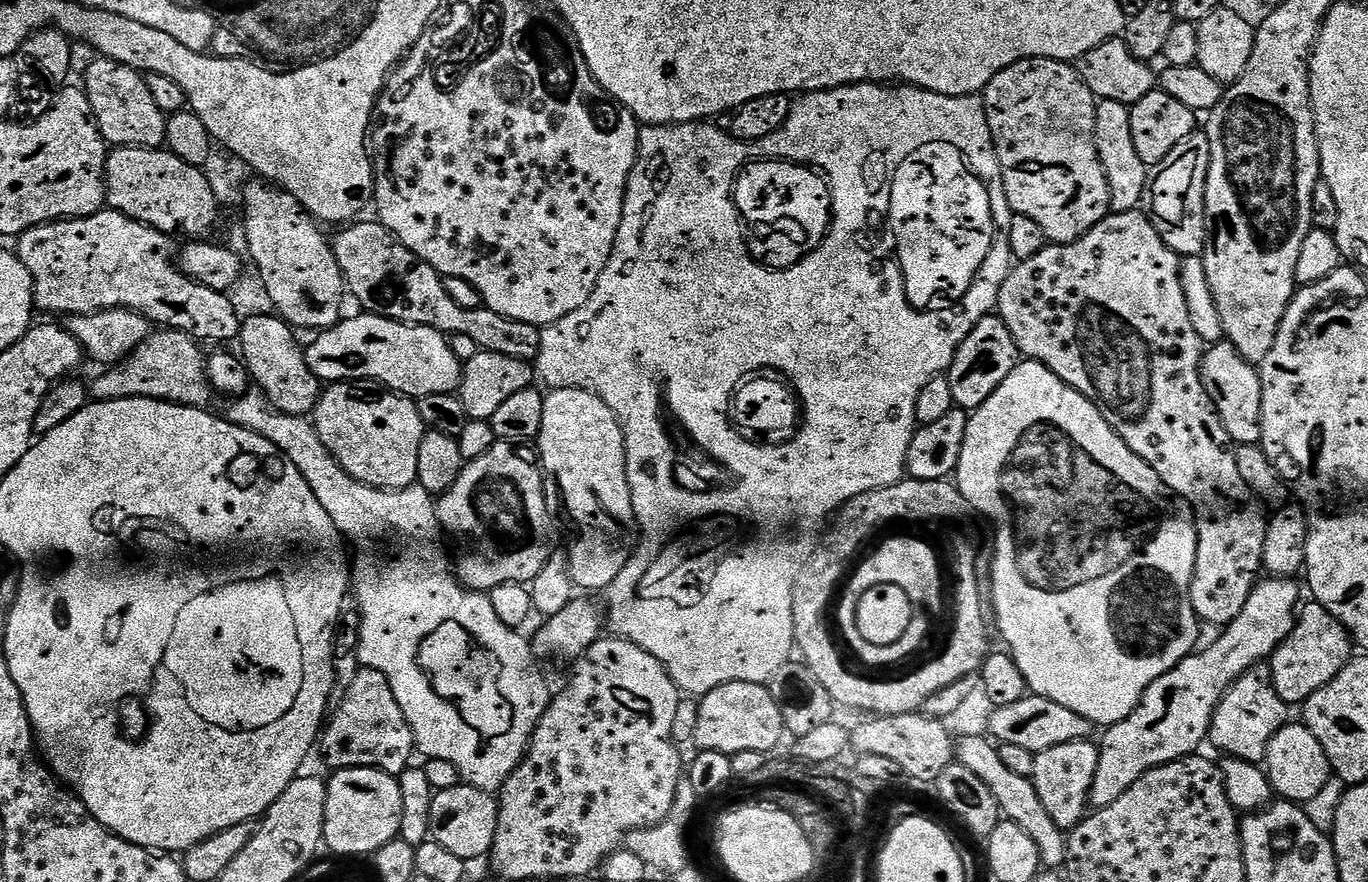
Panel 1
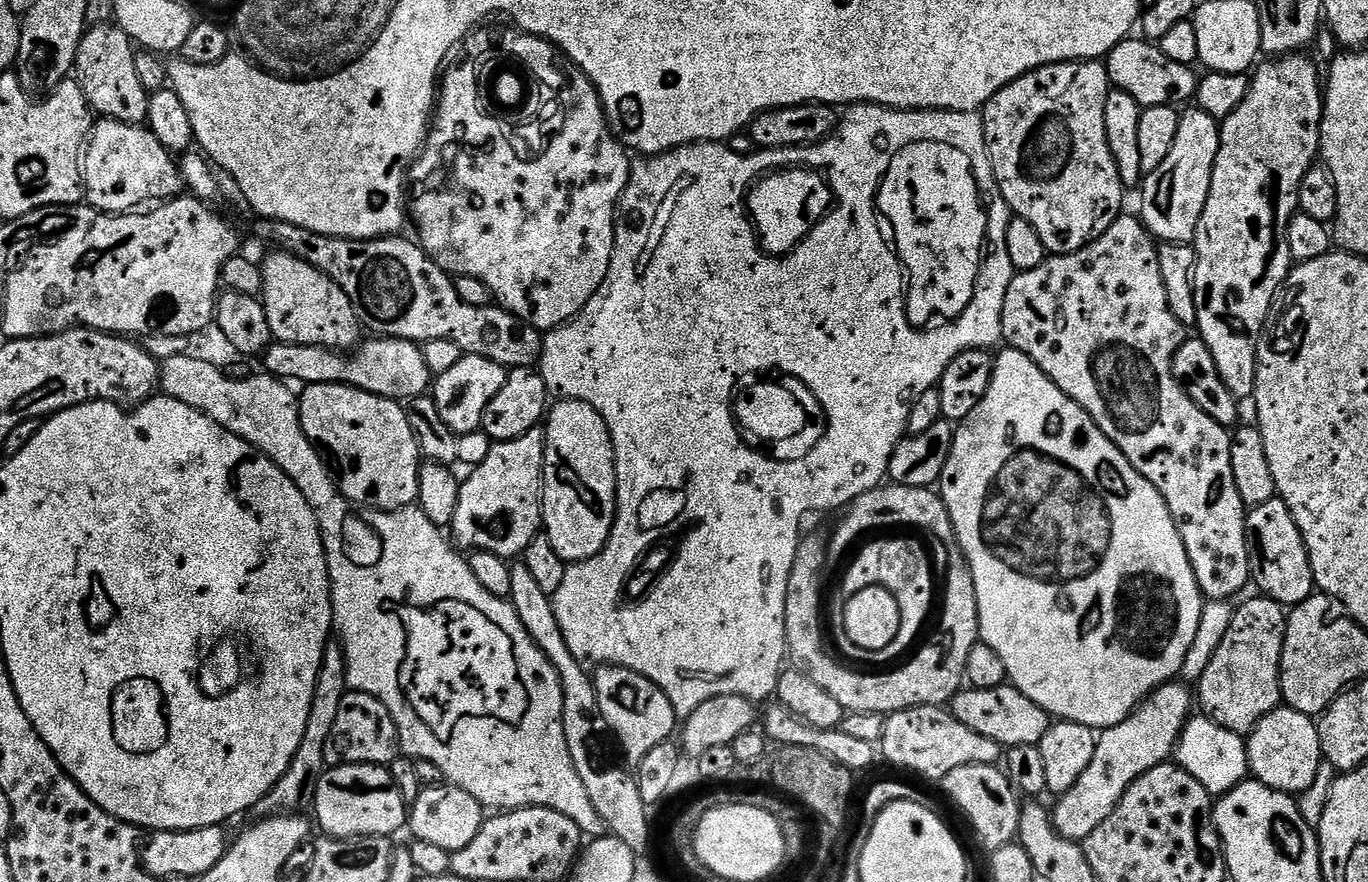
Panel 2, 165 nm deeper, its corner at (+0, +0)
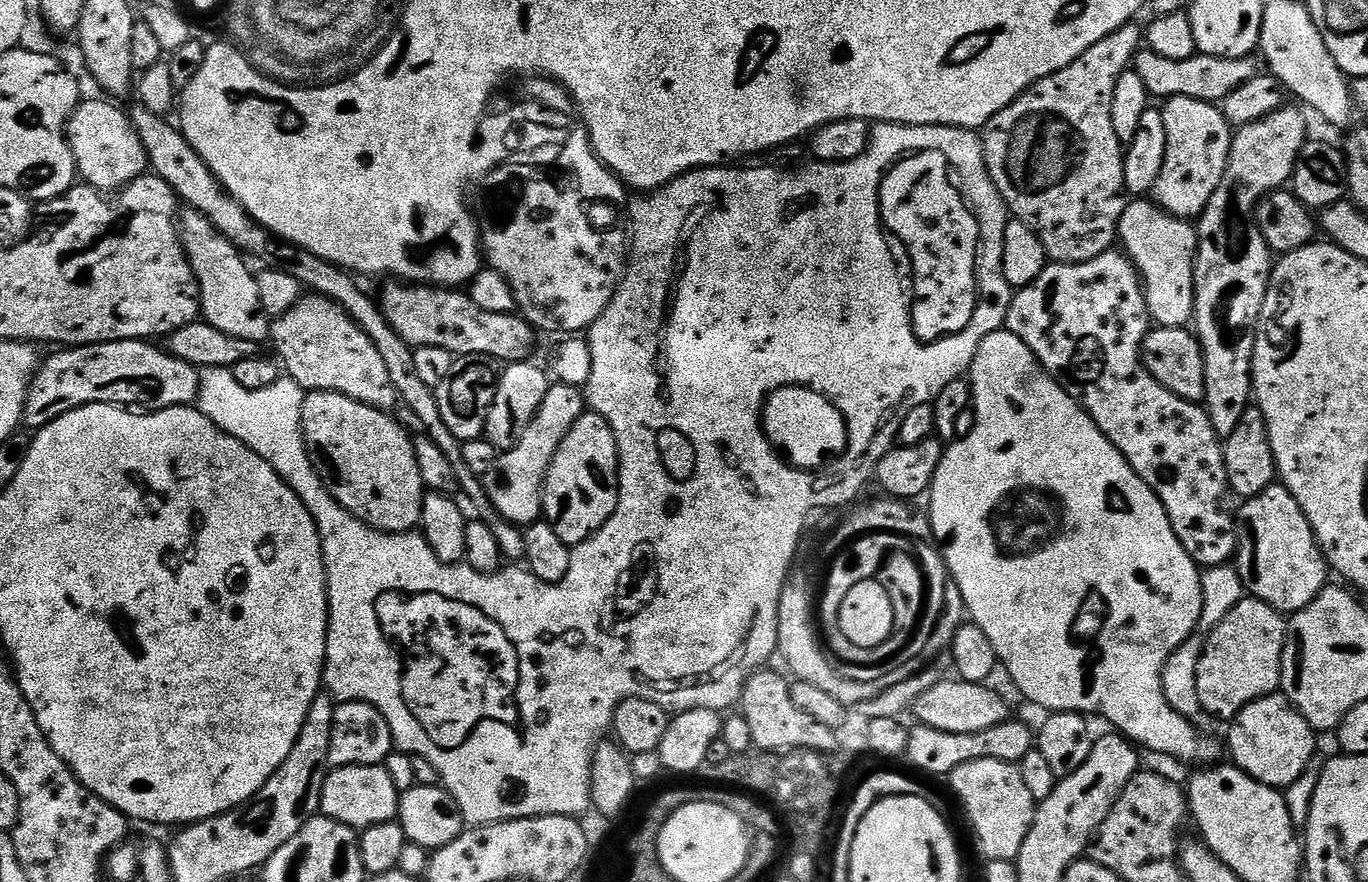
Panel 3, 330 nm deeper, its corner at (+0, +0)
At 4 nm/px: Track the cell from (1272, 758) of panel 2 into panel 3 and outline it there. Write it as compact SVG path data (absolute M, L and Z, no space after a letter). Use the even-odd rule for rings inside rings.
M1283 694L1263 696L1250 702L1231 720L1227 728L1228 748L1226 744L1226 752L1227 755L1228 752L1232 755L1230 757L1231 763L1243 770L1250 778L1254 778L1271 788L1287 790L1317 755L1317 733L1313 732L1312 727L1306 722L1306 718L1302 718L1299 710Z

